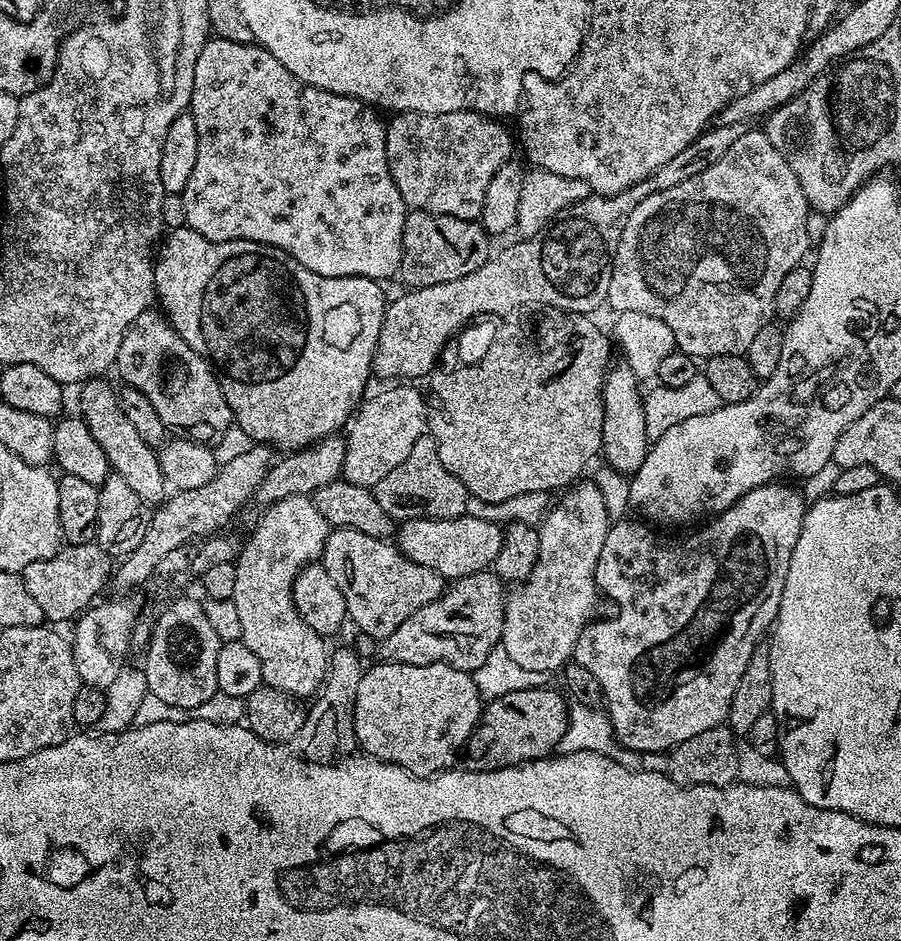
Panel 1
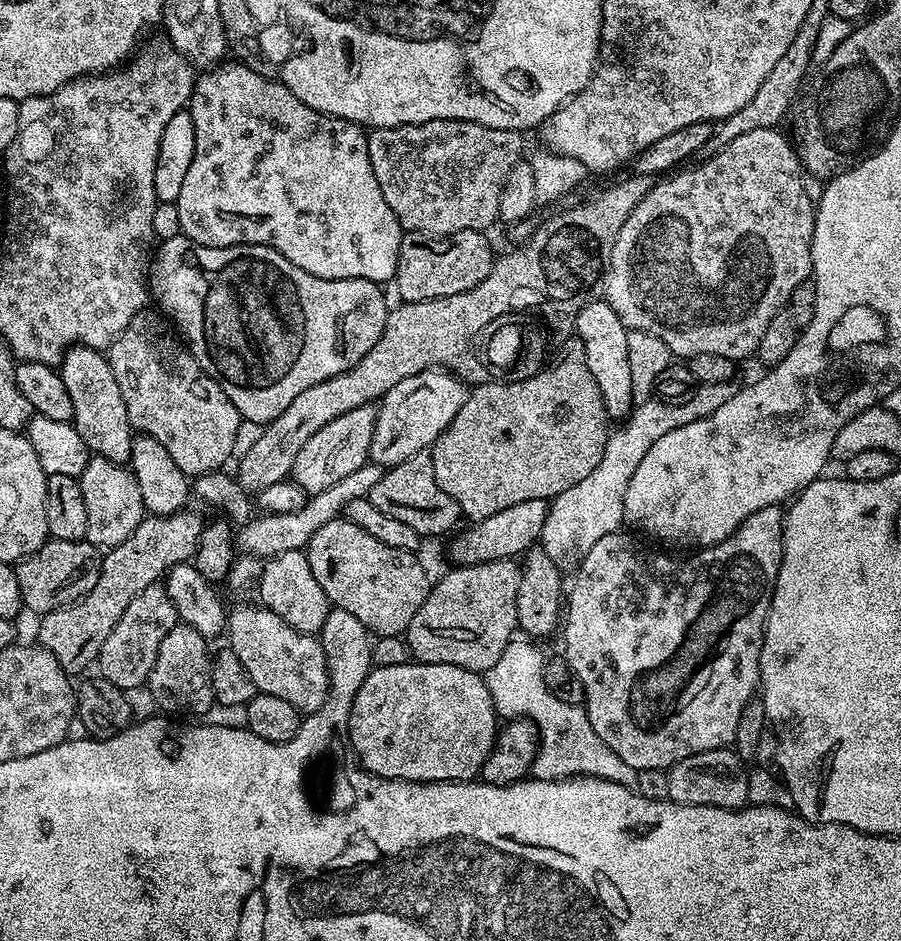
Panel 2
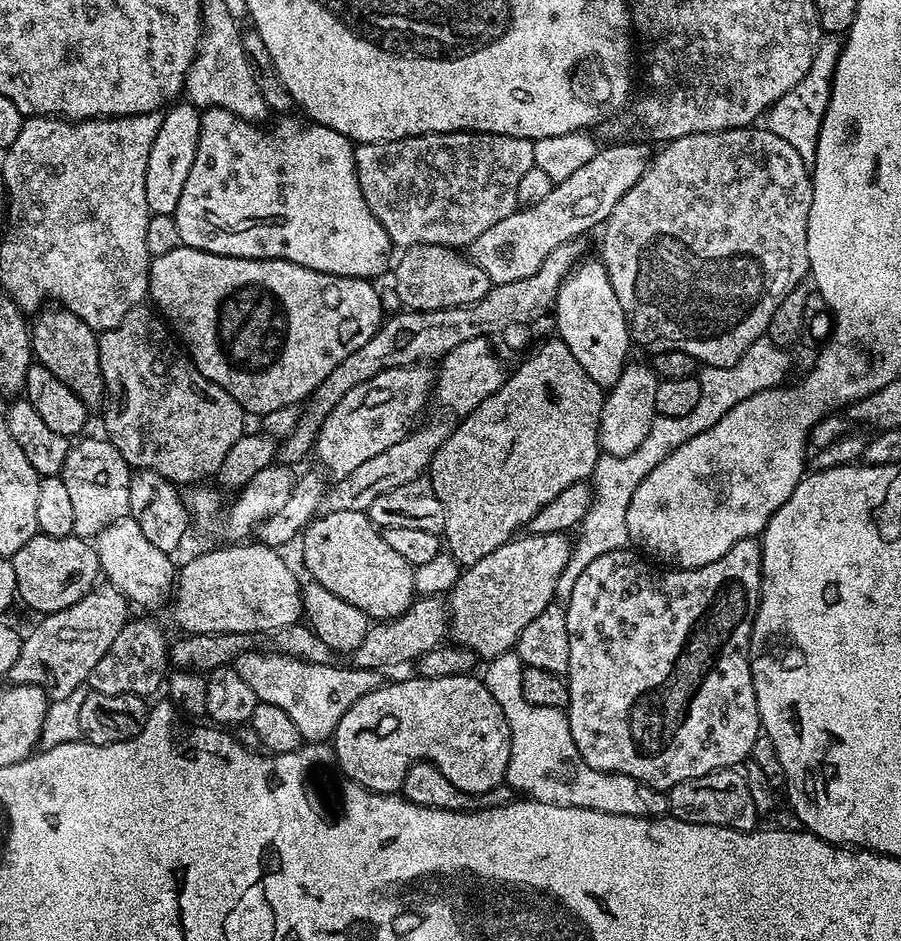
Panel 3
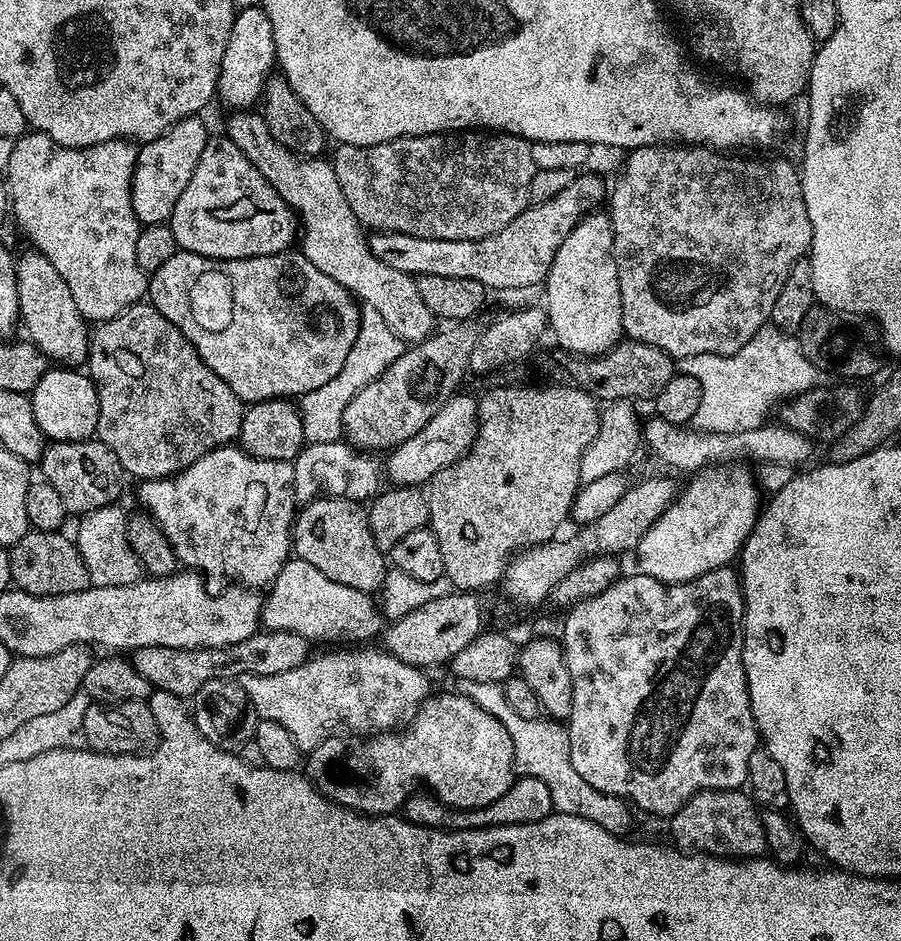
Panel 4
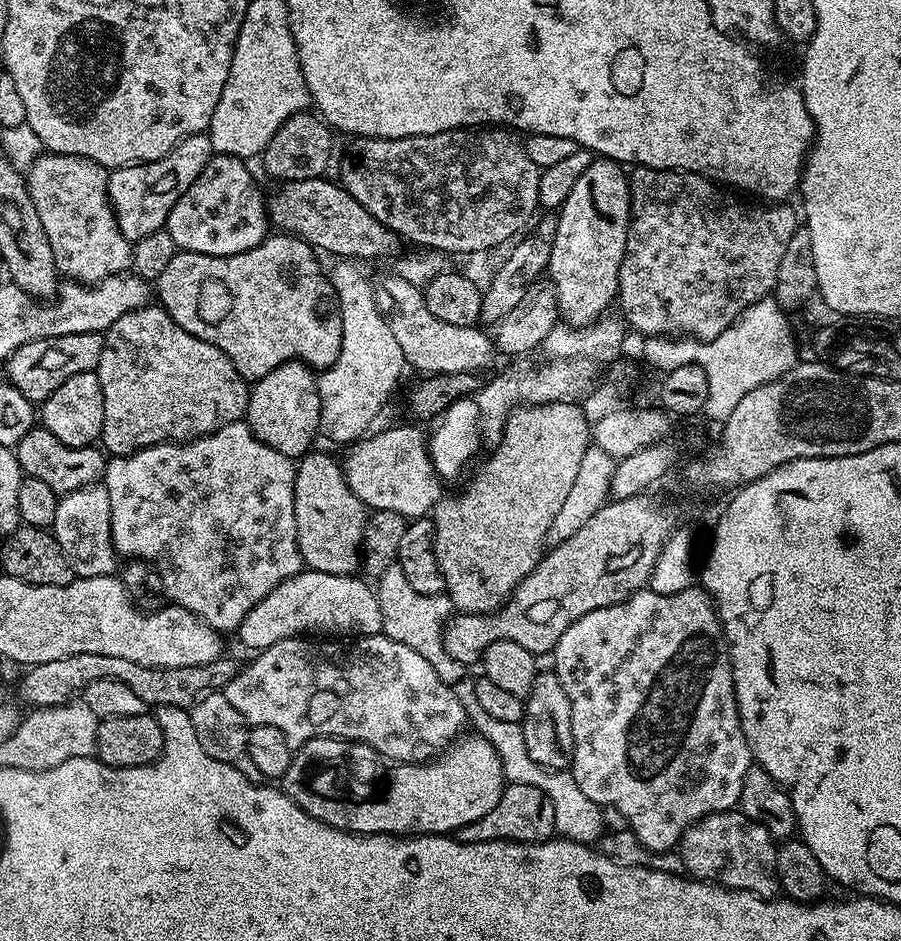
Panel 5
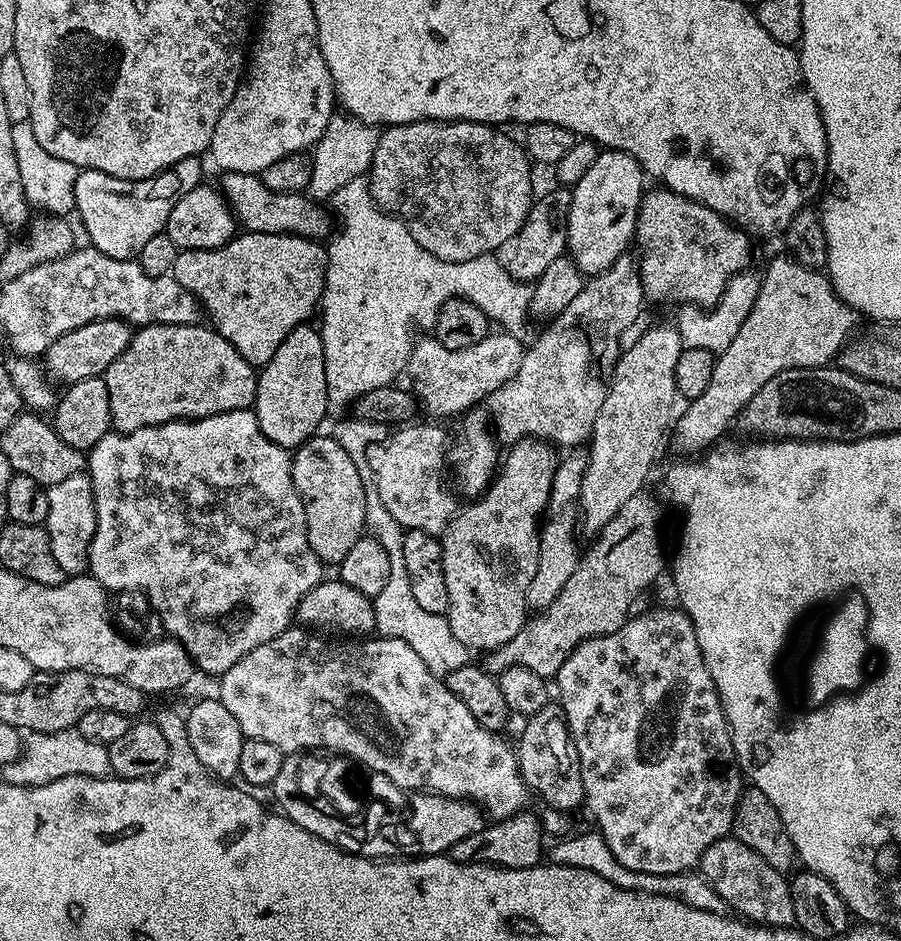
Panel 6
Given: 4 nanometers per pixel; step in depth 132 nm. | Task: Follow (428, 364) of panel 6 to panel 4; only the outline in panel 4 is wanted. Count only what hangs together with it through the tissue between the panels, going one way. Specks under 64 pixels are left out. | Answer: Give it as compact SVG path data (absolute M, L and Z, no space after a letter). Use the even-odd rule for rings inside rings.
M236 110L231 115L233 116L229 118L228 129L226 129L228 139L234 142L234 146L238 146L238 150L242 150L242 154L246 154L246 158L250 158L255 175L259 179L261 176L265 180L261 181L275 195L283 198L295 212L300 231L298 248L303 252L304 257L314 262L314 266L318 266L322 274L334 278L334 282L338 282L347 292L352 293L360 304L374 306L374 310L382 314L382 322L386 322L386 326L390 326L390 330L394 330L394 334L400 340L413 345L419 344L421 340L432 335L434 317L426 302L422 302L422 294L418 294L416 280L402 270L393 270L391 266L386 266L386 262L374 258L365 229L354 214L354 210L350 210L350 202L346 202L346 194L342 194L342 186L338 186L338 174L334 174L331 163L324 158L299 156L286 150L286 146L282 146L282 142L278 142L278 138L270 134L270 126L266 126L263 115L259 111Z

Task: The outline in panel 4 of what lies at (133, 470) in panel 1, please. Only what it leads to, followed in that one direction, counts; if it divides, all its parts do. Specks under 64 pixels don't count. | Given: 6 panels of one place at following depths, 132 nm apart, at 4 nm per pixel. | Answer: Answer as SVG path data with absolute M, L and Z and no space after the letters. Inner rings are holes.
M35 250L16 256L16 281L20 324L28 327L27 339L43 356L60 366L80 366L88 359L90 324L74 303L74 294L66 286L62 274L50 266L48 259Z

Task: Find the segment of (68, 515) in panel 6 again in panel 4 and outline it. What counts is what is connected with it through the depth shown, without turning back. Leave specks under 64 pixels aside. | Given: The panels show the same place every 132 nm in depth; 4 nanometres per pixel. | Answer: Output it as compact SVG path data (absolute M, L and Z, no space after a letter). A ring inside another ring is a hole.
M119 503L107 504L93 512L83 513L79 517L80 525L74 531L78 554L82 554L82 562L86 562L89 581L97 588L134 584L142 576L140 559L128 541L126 512L120 507Z

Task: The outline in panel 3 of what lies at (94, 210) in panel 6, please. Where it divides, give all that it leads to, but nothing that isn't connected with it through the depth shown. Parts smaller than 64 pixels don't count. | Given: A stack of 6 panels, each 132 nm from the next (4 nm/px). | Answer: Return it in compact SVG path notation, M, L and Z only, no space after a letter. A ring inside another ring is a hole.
M176 102L162 115L162 126L158 126L154 146L150 146L150 159L146 162L146 206L153 216L175 216L178 210L178 198L182 198L190 165L194 163L194 154L198 154L200 114L201 109L190 103Z

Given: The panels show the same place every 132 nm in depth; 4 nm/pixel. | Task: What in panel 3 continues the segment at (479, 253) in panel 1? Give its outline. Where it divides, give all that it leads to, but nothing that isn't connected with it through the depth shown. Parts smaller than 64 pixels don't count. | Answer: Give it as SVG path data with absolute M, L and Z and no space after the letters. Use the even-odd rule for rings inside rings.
M419 244L405 248L399 253L400 261L395 261L396 292L405 309L414 312L461 308L478 302L492 288L492 280L463 251L437 244Z

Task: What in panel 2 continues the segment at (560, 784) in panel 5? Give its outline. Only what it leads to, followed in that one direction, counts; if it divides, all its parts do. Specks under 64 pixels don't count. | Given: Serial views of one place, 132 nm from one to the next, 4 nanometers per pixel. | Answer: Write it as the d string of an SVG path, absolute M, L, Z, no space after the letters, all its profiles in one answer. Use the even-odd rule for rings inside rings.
M513 638L499 655L498 662L483 673L497 717L505 721L532 720L540 729L540 749L532 763L531 775L538 780L569 780L571 776L597 776L636 790L641 786L641 773L634 766L626 766L590 726L587 712L579 704L562 702L548 689L544 677L545 653L535 648L528 638Z

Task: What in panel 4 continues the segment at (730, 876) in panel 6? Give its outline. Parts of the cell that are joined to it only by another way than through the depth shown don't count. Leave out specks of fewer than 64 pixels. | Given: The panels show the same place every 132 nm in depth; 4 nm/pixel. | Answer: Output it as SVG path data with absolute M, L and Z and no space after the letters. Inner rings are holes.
M702 790L670 817L671 843L681 850L725 858L760 858L768 843L760 821L761 809L747 791Z

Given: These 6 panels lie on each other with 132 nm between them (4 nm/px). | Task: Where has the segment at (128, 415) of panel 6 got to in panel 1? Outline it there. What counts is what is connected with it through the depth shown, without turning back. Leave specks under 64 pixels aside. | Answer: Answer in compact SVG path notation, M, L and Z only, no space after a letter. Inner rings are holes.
M149 310L138 314L134 322L130 322L130 330L122 338L122 346L118 346L118 358L114 372L124 379L129 388L137 388L146 398L150 398L150 406L158 410L158 418L162 418L165 429L177 428L181 437L196 441L197 444L211 445L222 438L226 430L233 427L232 411L216 381L212 365L203 360L174 330L174 326L160 310Z

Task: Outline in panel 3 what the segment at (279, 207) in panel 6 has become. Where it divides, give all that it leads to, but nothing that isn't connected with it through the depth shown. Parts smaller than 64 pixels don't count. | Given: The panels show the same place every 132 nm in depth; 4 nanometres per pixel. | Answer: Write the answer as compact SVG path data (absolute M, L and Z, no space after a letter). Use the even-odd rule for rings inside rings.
M647 143L644 144L612 144L609 148L601 147L594 158L583 164L571 178L566 178L566 182L553 184L550 194L546 194L542 202L518 208L510 217L490 226L490 230L485 230L479 238L474 238L474 242L466 249L468 259L482 266L493 284L521 281L536 273L550 251L567 241L583 237L586 235L584 233L594 227L597 229L608 220L618 198L622 198L622 194L626 194L626 190L630 190L630 186L634 186L634 182L638 182L638 178L642 178L642 174L648 169L648 161L652 159L654 152L647 148Z

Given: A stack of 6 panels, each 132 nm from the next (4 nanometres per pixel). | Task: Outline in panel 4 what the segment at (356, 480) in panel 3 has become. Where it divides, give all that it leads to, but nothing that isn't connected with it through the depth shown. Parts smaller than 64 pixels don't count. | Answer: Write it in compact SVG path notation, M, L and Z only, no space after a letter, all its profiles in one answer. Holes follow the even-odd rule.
M457 392L442 404L442 409L434 414L430 422L413 438L407 439L394 448L384 464L385 475L397 487L415 487L425 485L434 474L446 465L459 460L471 448L476 440L479 428L479 401L463 392Z

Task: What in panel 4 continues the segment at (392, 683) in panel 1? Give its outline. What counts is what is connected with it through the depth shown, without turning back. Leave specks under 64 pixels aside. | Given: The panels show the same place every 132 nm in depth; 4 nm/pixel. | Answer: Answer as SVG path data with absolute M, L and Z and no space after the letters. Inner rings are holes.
M456 692L429 695L399 734L373 735L364 752L364 760L368 763L365 780L336 780L336 763L344 752L339 735L326 738L326 742L307 753L308 779L329 800L365 816L399 813L406 798L417 791L419 780L440 803L450 808L490 806L494 798L502 798L512 785L514 742L510 742L506 726L502 726L494 714L486 714L486 710L482 710L469 696Z

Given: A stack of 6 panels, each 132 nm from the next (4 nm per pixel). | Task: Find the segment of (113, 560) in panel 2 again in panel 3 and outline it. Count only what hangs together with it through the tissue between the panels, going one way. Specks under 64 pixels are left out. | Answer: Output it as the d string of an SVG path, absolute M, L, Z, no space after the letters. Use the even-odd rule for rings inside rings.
M100 582L82 599L74 602L74 606L47 613L43 618L37 619L40 621L37 622L36 629L29 636L25 635L21 639L20 653L10 673L11 683L38 686L47 694L49 701L66 698L78 686L88 683L90 670L94 670L94 666L102 662L102 654L110 650L114 638L118 638L118 630L122 630L122 626L128 623L130 619L128 608L130 609L130 601L123 593L112 584Z

